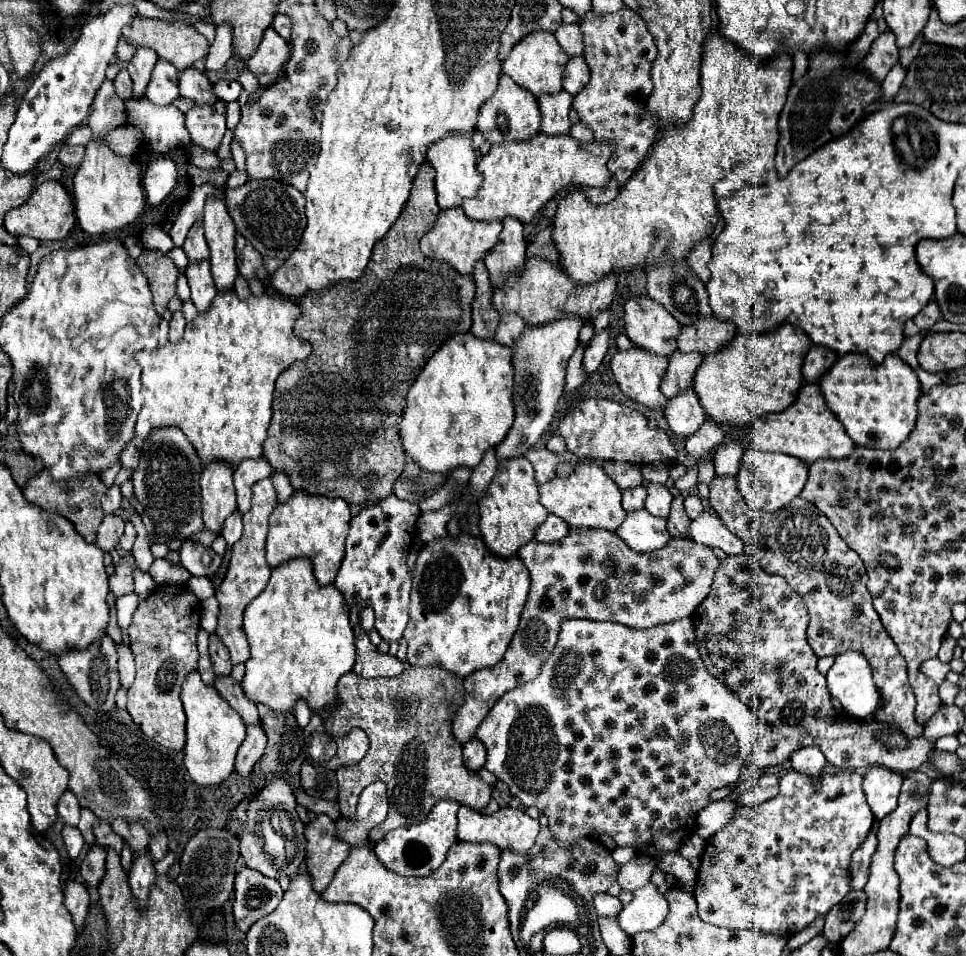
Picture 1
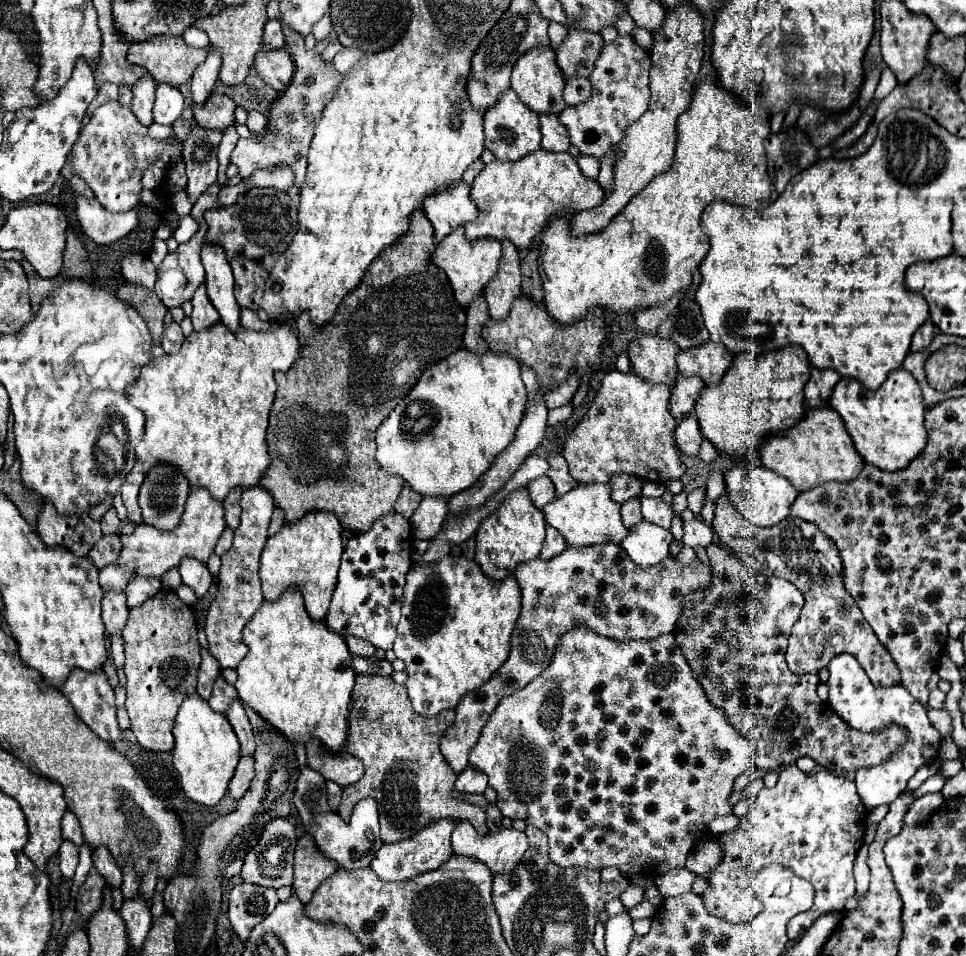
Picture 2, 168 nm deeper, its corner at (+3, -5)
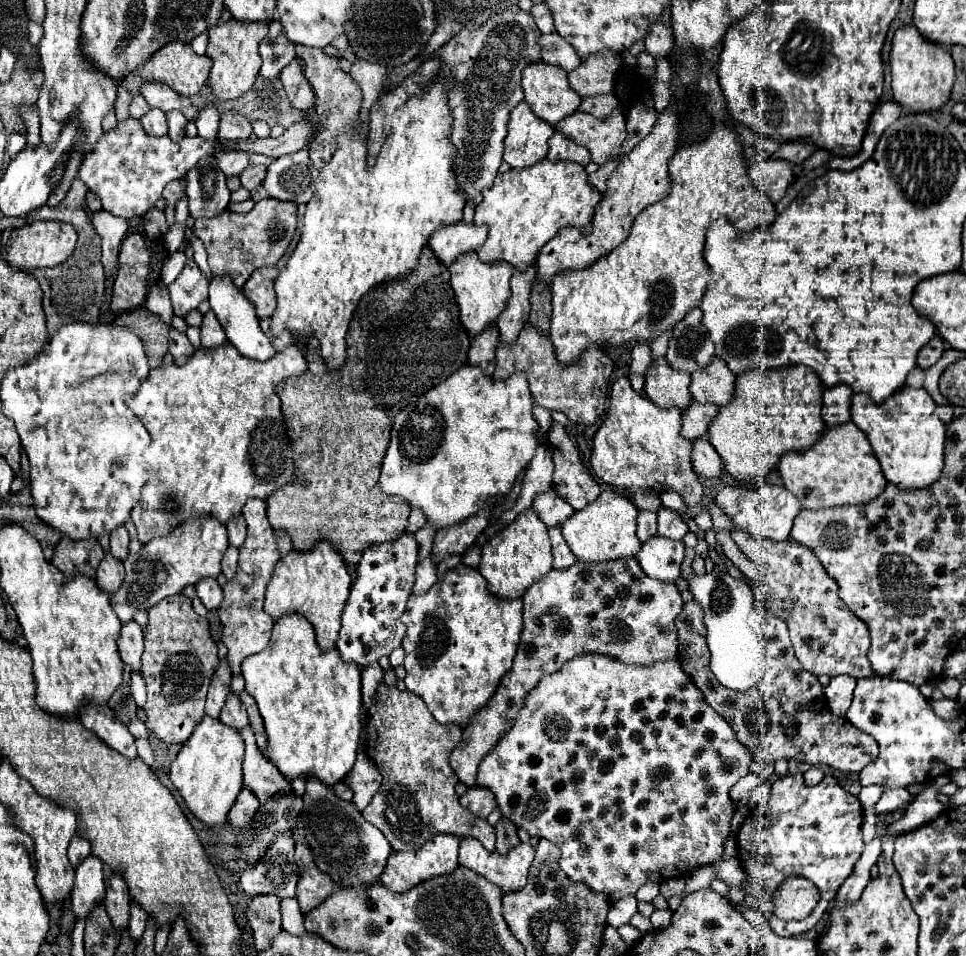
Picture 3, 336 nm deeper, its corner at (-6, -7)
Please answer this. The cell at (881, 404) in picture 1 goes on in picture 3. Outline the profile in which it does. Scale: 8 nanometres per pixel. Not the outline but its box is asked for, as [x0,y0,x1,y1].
[852,388,946,488]

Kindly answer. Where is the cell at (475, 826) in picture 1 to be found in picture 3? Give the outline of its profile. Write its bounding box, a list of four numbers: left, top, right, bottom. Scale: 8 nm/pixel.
[458,838,534,894]

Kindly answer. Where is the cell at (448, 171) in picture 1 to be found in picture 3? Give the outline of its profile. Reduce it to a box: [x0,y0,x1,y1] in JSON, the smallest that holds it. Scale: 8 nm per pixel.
[428,222,486,266]

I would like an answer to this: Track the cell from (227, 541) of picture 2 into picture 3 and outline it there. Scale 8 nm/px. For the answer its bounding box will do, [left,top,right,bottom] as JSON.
[222,548,238,580]

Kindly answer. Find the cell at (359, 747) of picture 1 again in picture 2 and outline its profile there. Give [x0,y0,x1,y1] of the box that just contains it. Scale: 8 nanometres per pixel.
[306,743,363,786]

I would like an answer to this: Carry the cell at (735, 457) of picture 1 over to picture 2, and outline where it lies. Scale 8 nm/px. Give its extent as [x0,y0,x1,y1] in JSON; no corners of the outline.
[707,472,725,500]

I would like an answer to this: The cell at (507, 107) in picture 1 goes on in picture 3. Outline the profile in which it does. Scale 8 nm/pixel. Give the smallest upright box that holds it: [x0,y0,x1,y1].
[504,102,554,168]

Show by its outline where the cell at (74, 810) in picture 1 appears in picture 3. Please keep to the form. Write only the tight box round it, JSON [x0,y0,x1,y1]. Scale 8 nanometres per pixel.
[68,836,90,868]

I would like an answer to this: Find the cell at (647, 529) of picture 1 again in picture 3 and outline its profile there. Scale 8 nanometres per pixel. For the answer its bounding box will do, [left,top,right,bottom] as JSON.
[638,536,684,582]

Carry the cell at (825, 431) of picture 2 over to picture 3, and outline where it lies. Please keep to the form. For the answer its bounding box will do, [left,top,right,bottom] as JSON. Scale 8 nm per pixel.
[778,422,888,510]

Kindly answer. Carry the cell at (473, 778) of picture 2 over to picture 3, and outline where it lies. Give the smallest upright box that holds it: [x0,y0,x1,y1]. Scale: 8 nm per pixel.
[460,786,496,820]

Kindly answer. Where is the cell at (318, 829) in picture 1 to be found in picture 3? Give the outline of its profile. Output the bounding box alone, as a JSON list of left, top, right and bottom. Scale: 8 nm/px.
[296,844,334,914]

